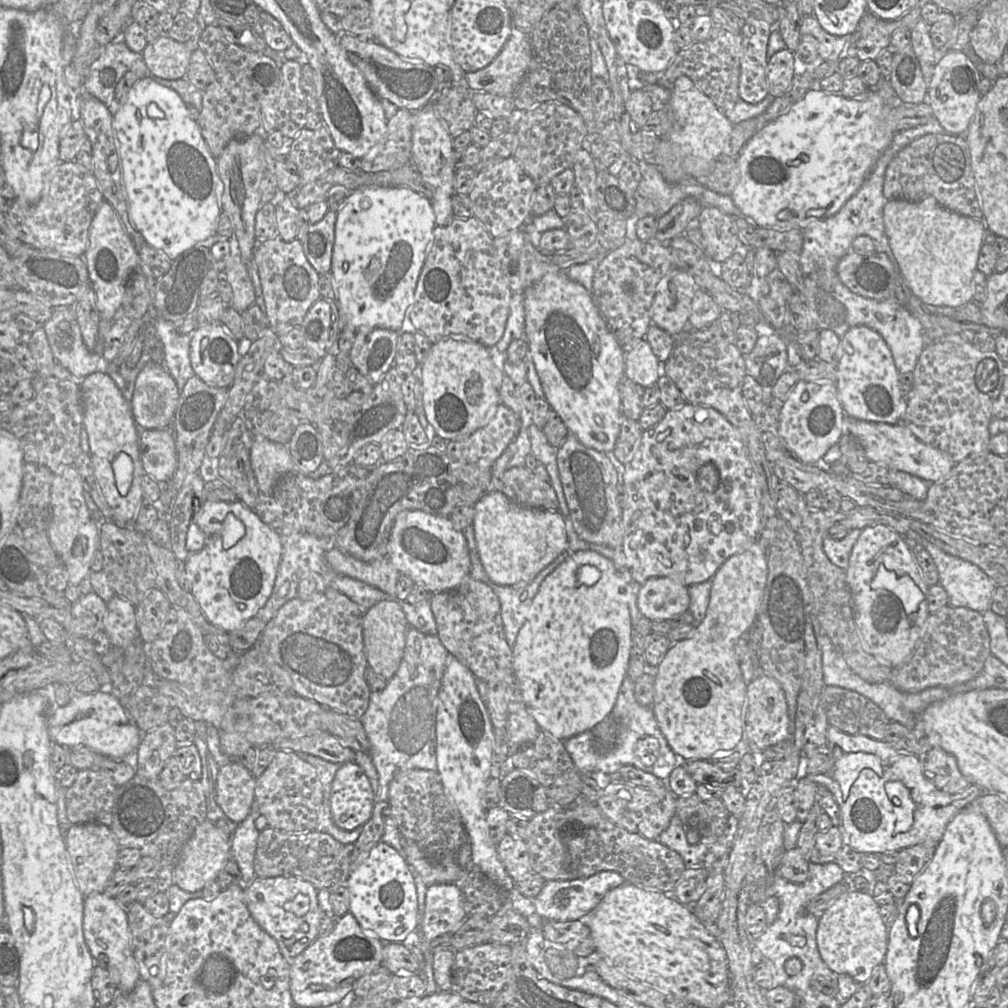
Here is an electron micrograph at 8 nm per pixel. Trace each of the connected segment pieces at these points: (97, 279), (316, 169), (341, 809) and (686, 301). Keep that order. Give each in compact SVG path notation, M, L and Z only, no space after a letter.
M106 200L99 206L91 222L84 261L89 274L90 286L95 292L100 320L111 321L122 305L126 284L131 274L139 266L139 255L117 212Z
M324 124L315 130L303 128L290 145L290 156L300 175L300 186L317 180L338 166L340 153Z
M345 762L337 770L331 786L331 813L334 823L341 829L352 831L370 819L376 796L363 769L355 762Z
M673 268L656 287L650 308L651 323L672 337L693 330L688 319L698 289L699 286L688 272Z

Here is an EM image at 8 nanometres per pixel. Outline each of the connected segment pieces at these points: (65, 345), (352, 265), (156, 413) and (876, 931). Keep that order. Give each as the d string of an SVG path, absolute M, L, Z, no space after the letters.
M75 305L53 308L52 317L42 326L56 362L73 375L79 386L93 373L106 373L103 355L88 350L83 342Z
M367 186L348 195L343 206L336 214L335 239L330 273L334 278L335 291L337 294L337 300L335 301L338 304L340 318L344 323L348 323L356 329L361 327L372 327L400 332L407 318L407 311L413 303L417 282L434 238L433 232L436 227L436 222L431 200L407 187Z
M149 361L136 378L130 402L135 423L145 429L170 429L179 396L165 366Z
M849 890L819 917L816 941L821 958L833 972L848 975L863 985L869 980L873 968L884 962L888 931L873 897Z

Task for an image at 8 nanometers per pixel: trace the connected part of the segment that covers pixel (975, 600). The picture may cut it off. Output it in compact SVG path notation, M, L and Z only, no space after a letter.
M927 541L917 542L933 558L941 585L948 595L948 605L984 613L990 609L997 586L978 566L950 555Z

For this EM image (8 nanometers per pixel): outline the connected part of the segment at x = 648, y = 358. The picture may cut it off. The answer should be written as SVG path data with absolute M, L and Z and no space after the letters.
M646 339L625 353L625 376L644 388L656 386L662 374L662 365Z

